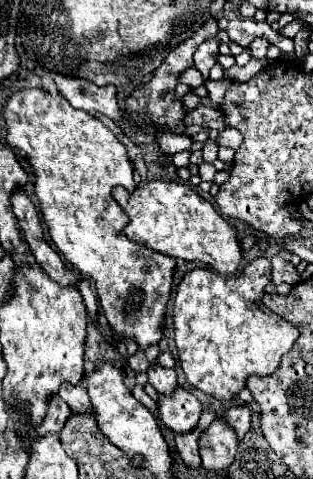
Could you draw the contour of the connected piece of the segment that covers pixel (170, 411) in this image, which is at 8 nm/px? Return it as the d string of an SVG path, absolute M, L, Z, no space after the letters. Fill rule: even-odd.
M177 388L171 396L161 396L157 404L159 404L159 414L163 424L173 434L191 432L197 426L203 410L199 400L183 388Z

